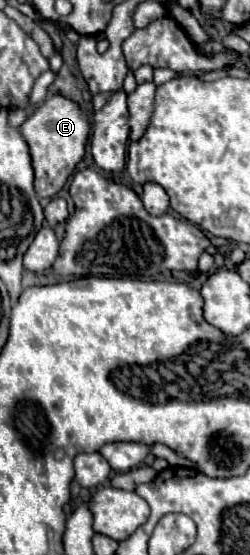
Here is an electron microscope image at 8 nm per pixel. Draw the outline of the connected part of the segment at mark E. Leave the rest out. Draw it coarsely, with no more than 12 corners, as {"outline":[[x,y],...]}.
{"outline":[[60,94],[24,120],[38,196],[52,198],[86,152],[90,124]]}

